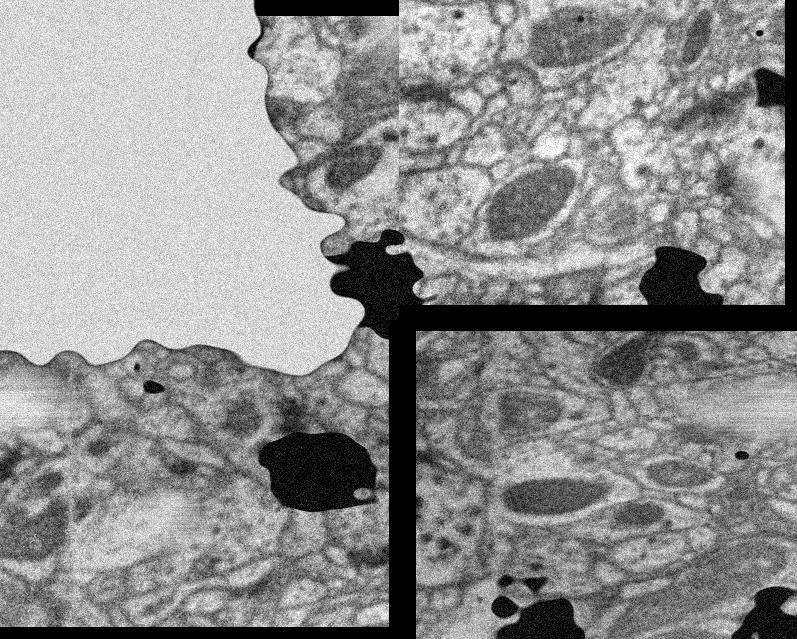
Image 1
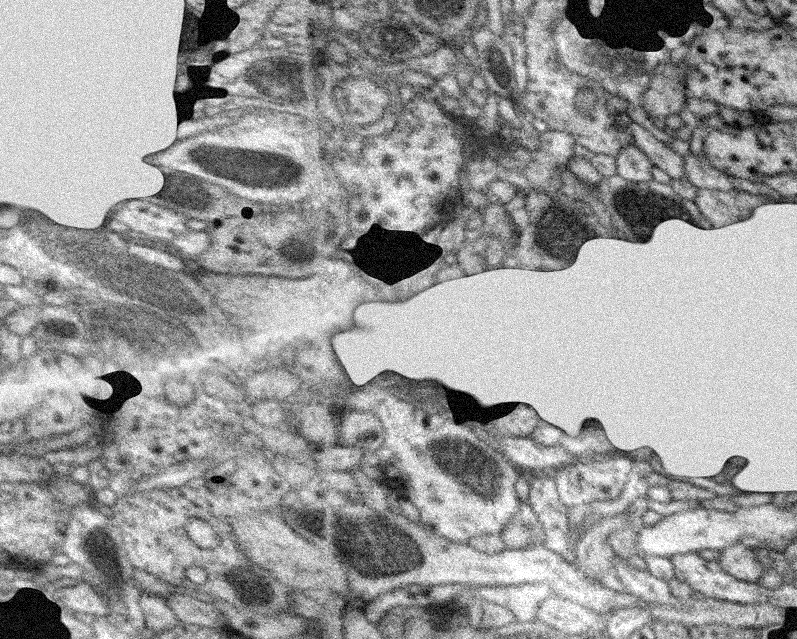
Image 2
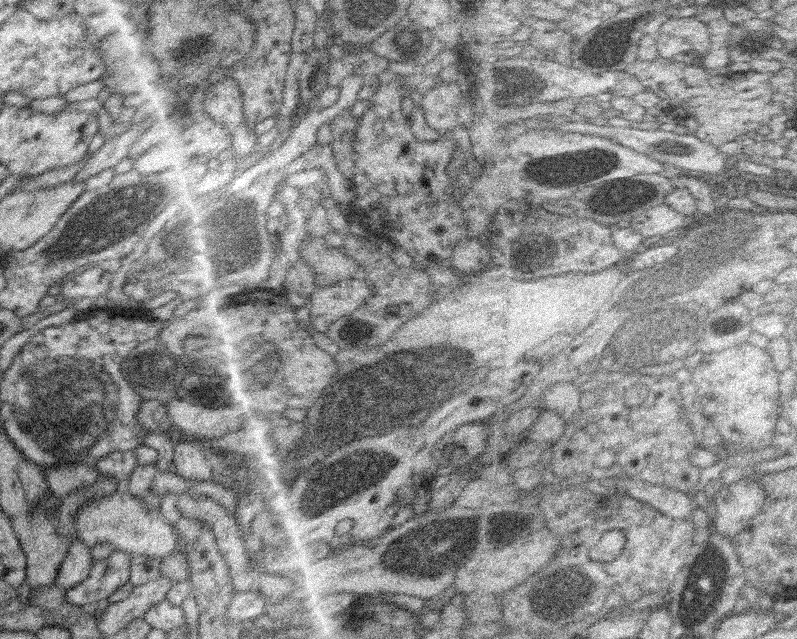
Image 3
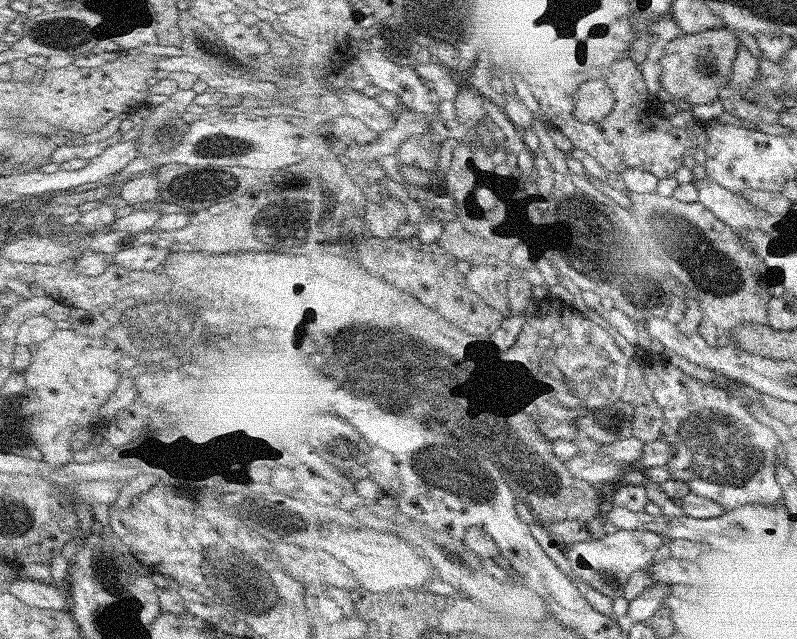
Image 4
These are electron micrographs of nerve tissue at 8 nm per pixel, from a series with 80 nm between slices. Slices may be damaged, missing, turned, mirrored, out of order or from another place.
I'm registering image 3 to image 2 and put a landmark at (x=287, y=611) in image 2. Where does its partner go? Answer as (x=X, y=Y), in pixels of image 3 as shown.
(x=522, y=617)

